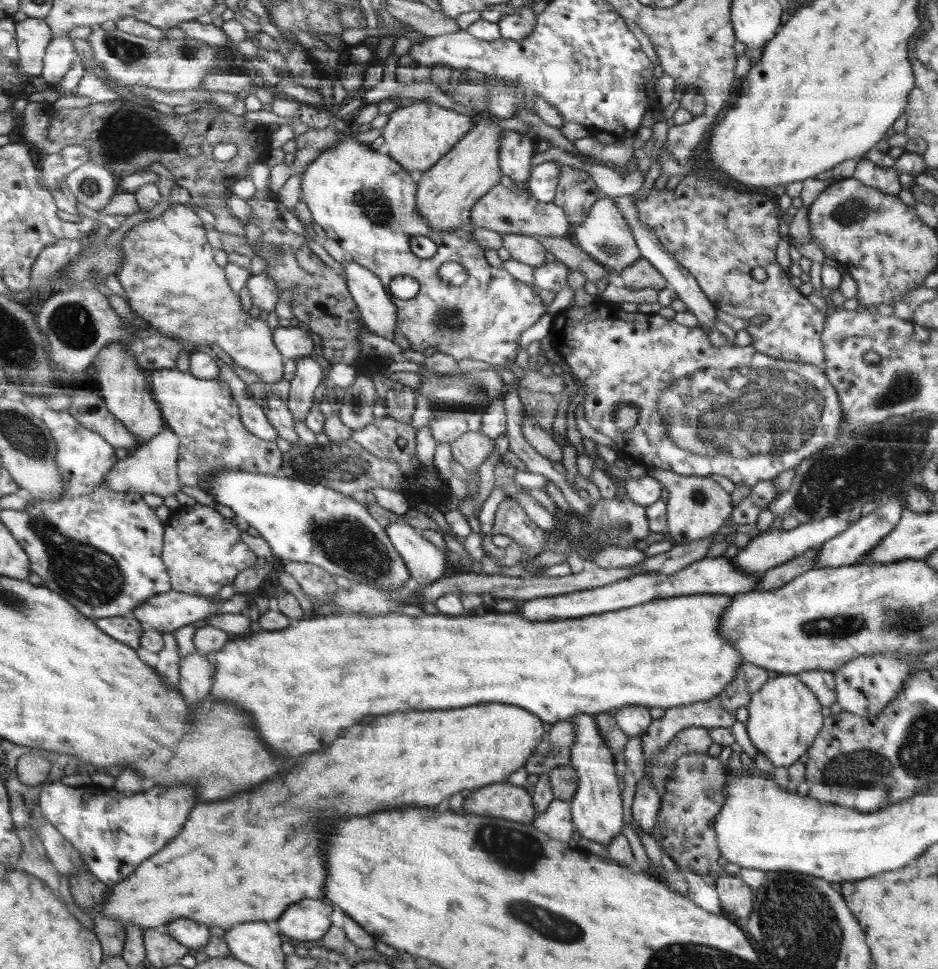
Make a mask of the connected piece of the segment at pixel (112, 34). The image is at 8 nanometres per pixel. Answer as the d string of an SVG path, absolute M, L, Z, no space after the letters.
M102 26L92 27L89 38L95 56L104 63L108 75L122 85L142 85L158 90L188 90L203 85L207 73L218 72L230 65L228 54L223 48L214 48L200 40L156 40L130 34L127 31L104 30Z

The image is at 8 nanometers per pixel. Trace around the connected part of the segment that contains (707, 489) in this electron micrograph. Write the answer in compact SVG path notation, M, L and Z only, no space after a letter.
M656 468L650 471L668 492L666 500L667 529L675 545L686 545L714 534L730 516L732 500L730 494L718 486L711 476L680 475L673 470Z

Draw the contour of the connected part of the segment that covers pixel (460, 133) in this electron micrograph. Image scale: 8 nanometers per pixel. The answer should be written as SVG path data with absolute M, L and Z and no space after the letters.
M422 100L392 111L388 123L382 128L381 137L384 138L385 152L399 162L404 170L424 172L451 153L472 127L472 120L468 116Z

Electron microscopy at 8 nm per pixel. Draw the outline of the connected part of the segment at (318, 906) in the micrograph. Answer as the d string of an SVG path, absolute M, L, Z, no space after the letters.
M307 898L295 902L278 919L280 933L296 940L321 939L328 932L332 905L326 900Z

